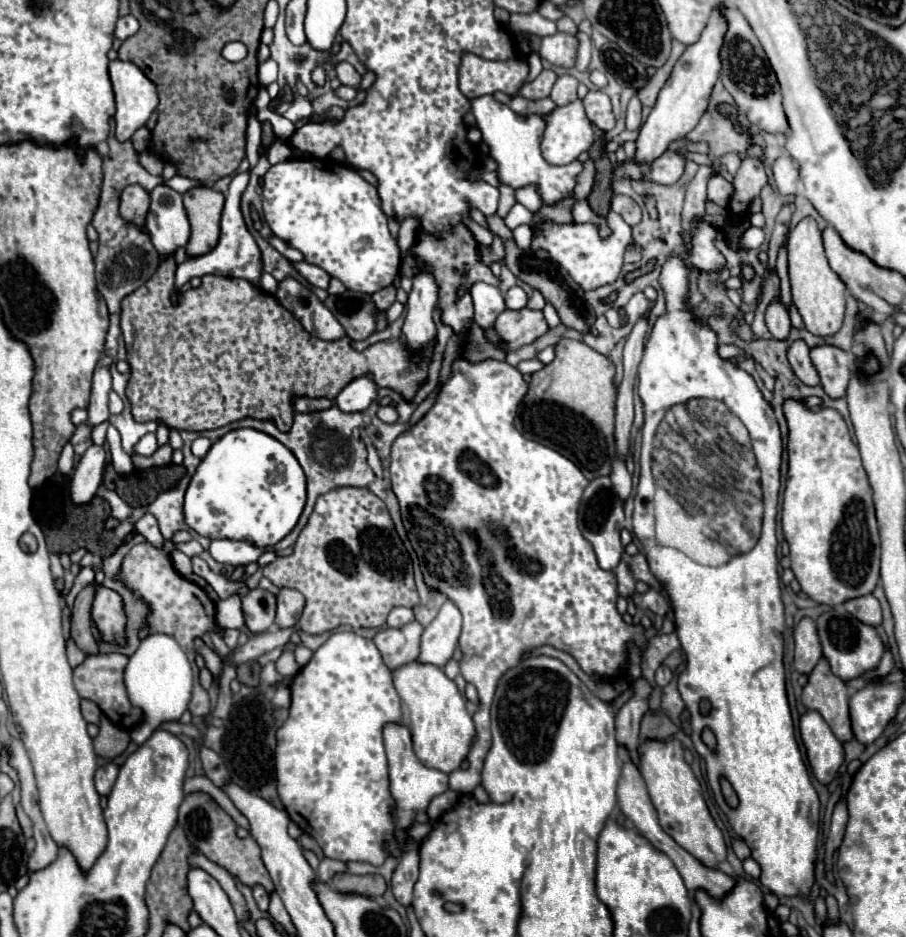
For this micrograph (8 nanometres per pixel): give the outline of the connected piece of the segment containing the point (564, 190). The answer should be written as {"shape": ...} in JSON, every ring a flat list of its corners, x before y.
{"shape":[[491,94,477,96,471,100,471,112,477,120,477,128,483,134,483,142,489,146,491,158,497,162,497,176,501,184,507,184,511,188,521,188,529,184,537,184,543,204,555,204,557,200,571,194,575,188,575,178,583,170,581,162,567,164,565,168,551,166,539,150,539,132,545,130,545,116,543,114,531,114,525,120,519,120,515,112,507,106,497,102]]}

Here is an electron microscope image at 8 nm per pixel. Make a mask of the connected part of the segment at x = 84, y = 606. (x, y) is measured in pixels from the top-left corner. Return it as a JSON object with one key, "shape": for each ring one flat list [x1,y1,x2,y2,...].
{"shape":[[95,582,87,584,75,598,73,620,71,620,71,638,85,654,97,654,97,642,91,634,91,604,95,596]]}

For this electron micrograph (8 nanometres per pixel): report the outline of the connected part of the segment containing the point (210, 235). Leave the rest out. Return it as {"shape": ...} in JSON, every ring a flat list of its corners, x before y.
{"shape":[[191,188,183,194,183,204,191,222,187,256,203,256,217,246,223,194,213,188]]}

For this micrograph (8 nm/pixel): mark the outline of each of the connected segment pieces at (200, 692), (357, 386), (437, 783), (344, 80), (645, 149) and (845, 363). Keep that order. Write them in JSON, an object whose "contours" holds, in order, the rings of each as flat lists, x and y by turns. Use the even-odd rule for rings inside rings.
{"contours":[[[193,672,193,674,195,674,195,686,193,686,193,698,189,702,189,712,193,716,207,716,209,714,209,694,199,684,199,672]],[[367,374,349,382,335,398,335,404,345,412,361,412,367,410,375,398,377,398,377,384,373,376]],[[387,724,383,730,383,738,385,738,385,750,387,750,387,760,389,760,389,778,391,778,391,794,395,798,395,816,397,816,397,830,407,830,407,834,411,838,415,838,417,842,421,842,429,832,431,832,431,824,415,824,415,812,417,810,425,810,427,804,431,802,431,798,435,798,437,794,443,794,445,790,449,790,447,784,447,774,441,770,433,770,423,766,415,752,413,752,413,744,411,744,411,734,409,728,405,724]],[[339,62,337,64,337,76,341,80,341,84,345,86,351,86,355,90,359,90,359,84,361,84,361,74,349,64,349,62]],[[719,4,713,10,699,40,695,44,687,46,685,52,681,54,681,58,675,62,673,72,671,72,669,80,665,82,665,86,661,88,659,98,657,98,647,122,639,130,637,152,635,152,637,162,653,162,657,156,661,156,667,150,667,146,673,140,685,138,685,134,691,132,697,126,699,118,705,114,713,86,715,86,719,72,721,72,719,52,721,52,725,28,727,28,725,16,721,16,721,8,723,8,723,4]],[[815,346,811,348,811,360,821,376,821,384,831,398,841,398,847,392,847,384,853,376,849,352,837,346]]]}

